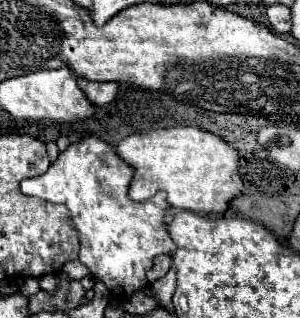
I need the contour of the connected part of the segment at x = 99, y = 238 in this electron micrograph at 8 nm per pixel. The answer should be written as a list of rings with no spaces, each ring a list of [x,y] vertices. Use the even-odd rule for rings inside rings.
[[[87,137],[59,153],[57,161],[43,175],[21,181],[23,195],[61,203],[71,211],[81,245],[79,261],[95,279],[105,283],[107,291],[121,297],[131,297],[149,285],[145,273],[151,269],[155,255],[175,251],[175,243],[163,225],[165,193],[157,193],[143,203],[131,201],[127,195],[131,177],[133,169],[121,163],[103,139]]]

